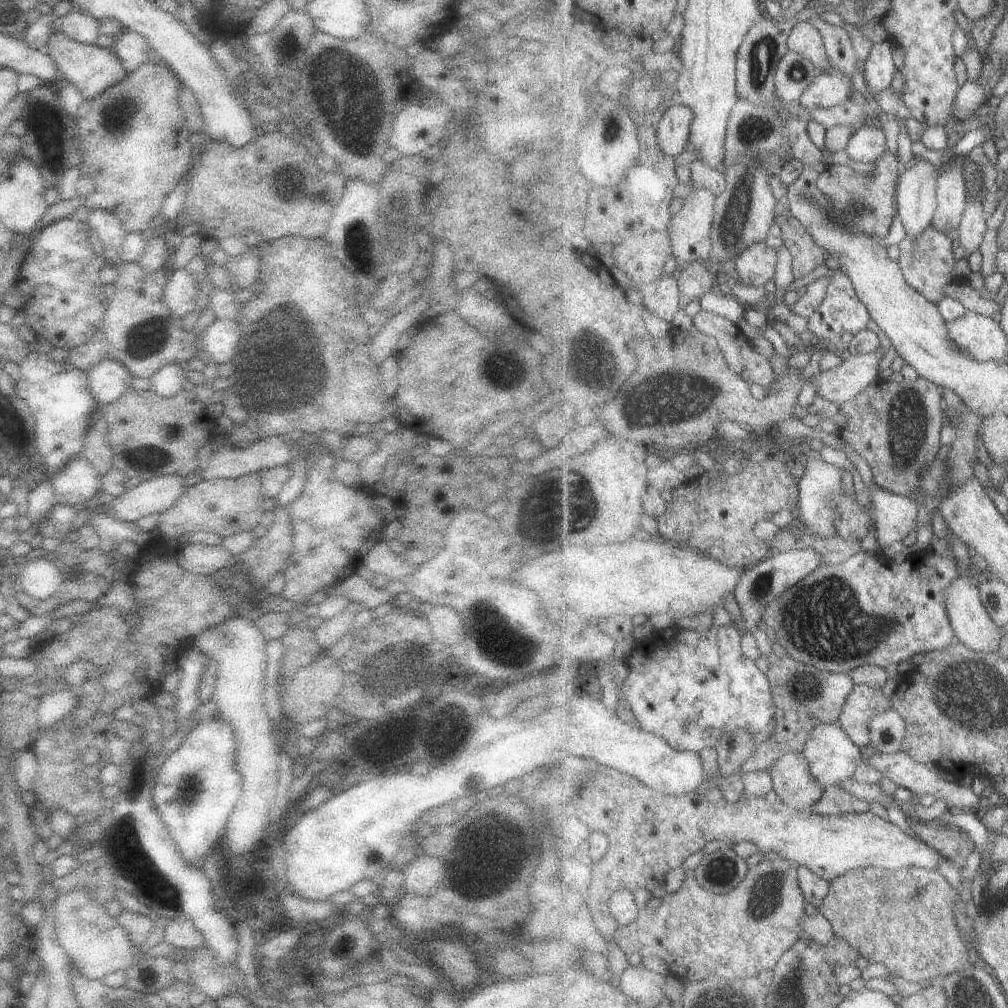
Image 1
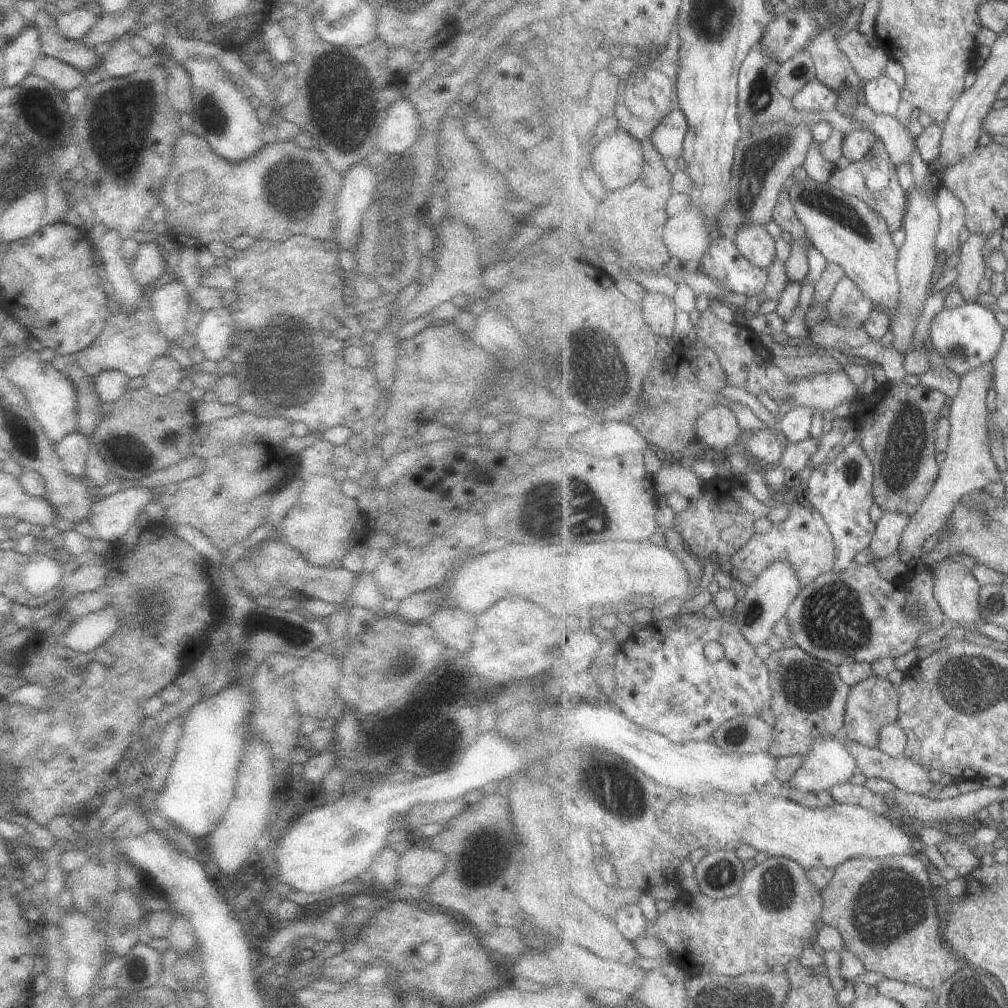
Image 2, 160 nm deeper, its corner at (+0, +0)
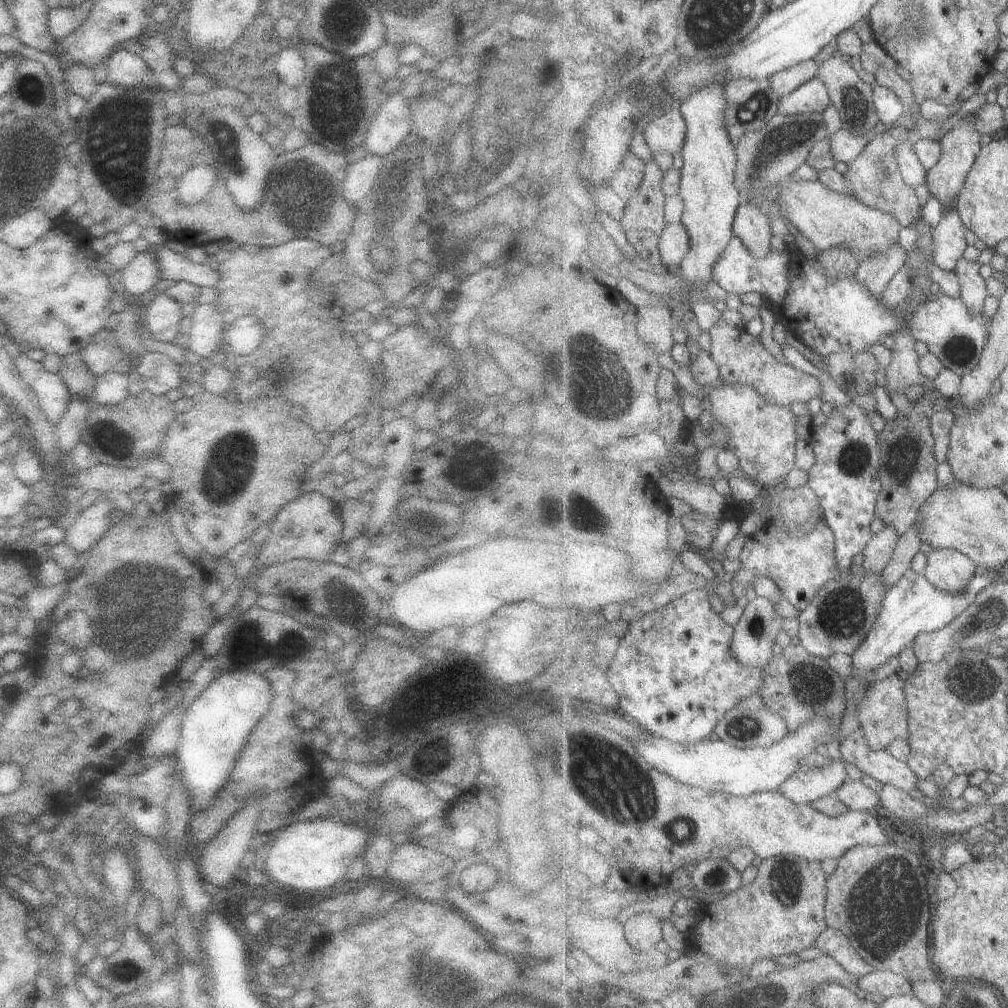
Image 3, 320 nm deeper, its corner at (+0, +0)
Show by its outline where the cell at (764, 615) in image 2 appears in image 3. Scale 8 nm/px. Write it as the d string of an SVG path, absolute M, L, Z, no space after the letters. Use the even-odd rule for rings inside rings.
M757 596L745 607L743 615L734 625L736 633L732 640L735 658L748 667L765 668L772 662L773 646L775 646L775 638L782 631L783 617L775 610L775 604L763 596Z

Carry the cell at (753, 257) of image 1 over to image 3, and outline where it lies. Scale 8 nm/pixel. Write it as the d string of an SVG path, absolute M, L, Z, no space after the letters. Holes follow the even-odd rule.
M751 201L740 204L734 222L734 234L745 243L756 259L766 257L772 251L773 233L771 234L769 218L760 206L754 205Z

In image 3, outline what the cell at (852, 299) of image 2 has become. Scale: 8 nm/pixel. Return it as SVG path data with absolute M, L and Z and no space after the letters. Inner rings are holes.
M893 243L885 252L861 261L854 277L870 291L881 295L906 264L907 253L908 250L901 243Z

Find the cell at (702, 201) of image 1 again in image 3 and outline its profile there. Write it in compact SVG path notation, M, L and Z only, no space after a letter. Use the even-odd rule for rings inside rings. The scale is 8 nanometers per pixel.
M679 221L675 224L667 224L659 239L661 254L665 258L665 266L679 266L683 258L689 252L690 236L685 225Z

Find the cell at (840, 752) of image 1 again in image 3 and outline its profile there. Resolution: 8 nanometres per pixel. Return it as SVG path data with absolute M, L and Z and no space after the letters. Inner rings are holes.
M841 757L833 759L821 769L809 772L799 771L792 774L778 791L793 802L811 804L831 795L850 779L850 765Z

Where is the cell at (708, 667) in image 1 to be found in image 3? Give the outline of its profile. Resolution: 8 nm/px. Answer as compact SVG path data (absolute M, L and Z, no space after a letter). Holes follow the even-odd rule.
M695 589L660 609L643 614L629 624L616 654L605 659L602 671L616 691L624 716L653 736L680 743L712 738L725 713L762 688L763 669L742 665L735 658L732 646L735 627L716 613L711 598L707 589Z

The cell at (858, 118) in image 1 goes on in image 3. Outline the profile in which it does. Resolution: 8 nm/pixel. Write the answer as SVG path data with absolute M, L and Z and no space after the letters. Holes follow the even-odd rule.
M912 134L896 146L896 158L899 162L900 171L904 176L904 181L909 186L917 188L921 184L926 184L928 170L920 163L919 157L915 152Z

